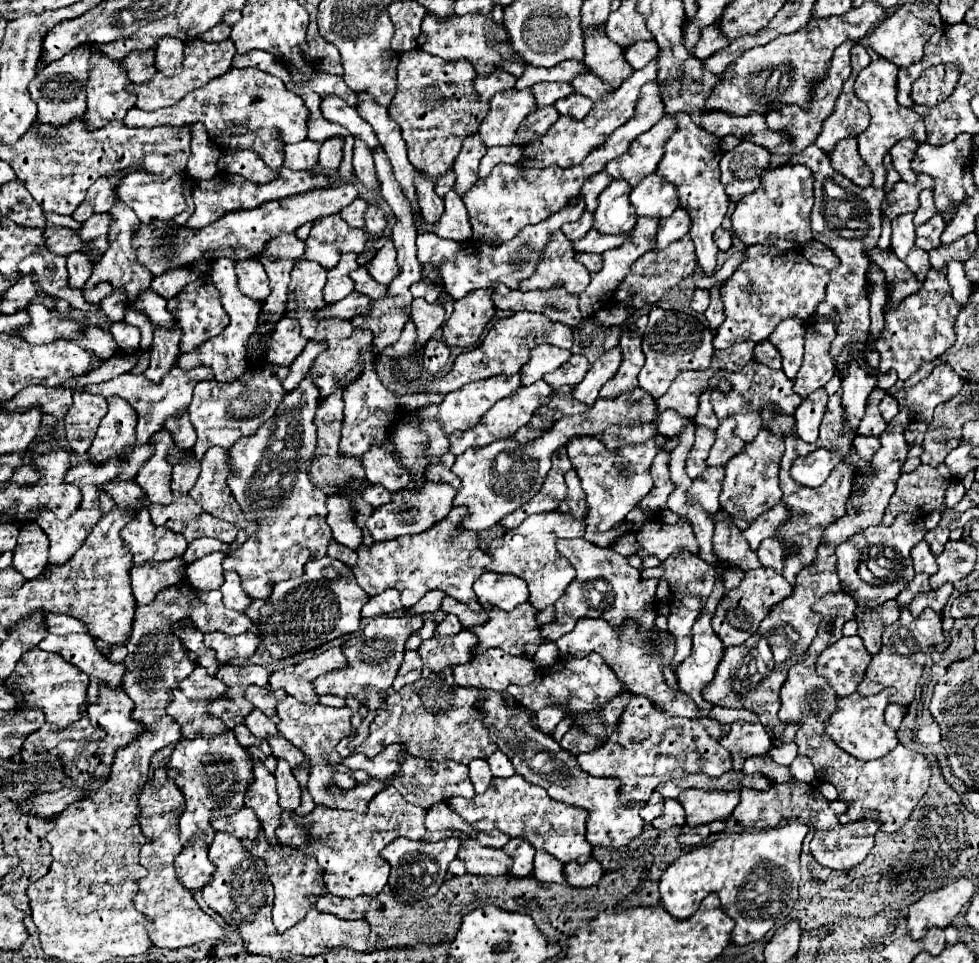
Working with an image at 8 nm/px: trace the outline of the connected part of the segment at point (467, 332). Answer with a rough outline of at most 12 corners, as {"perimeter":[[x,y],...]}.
{"perimeter":[[491,288],[453,304],[447,346],[471,346],[495,316]]}

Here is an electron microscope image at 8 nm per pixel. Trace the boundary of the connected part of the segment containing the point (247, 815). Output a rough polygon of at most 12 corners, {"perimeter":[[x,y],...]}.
{"perimeter":[[251,808],[213,818],[215,832],[257,840],[263,830]]}

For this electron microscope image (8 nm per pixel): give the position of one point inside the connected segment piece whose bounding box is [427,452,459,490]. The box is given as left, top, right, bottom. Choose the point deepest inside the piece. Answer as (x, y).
(441, 472)

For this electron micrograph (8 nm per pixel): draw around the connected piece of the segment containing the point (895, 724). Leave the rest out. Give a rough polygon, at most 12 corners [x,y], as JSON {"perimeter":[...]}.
{"perimeter":[[889,704],[885,710],[885,722],[899,730],[905,706]]}

